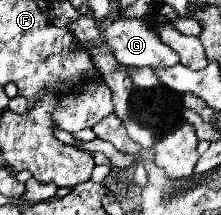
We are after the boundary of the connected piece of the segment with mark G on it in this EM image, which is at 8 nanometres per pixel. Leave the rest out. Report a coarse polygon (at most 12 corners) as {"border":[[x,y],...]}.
{"border":[[117,18],[107,44],[125,66],[171,66],[179,56],[145,20]]}

